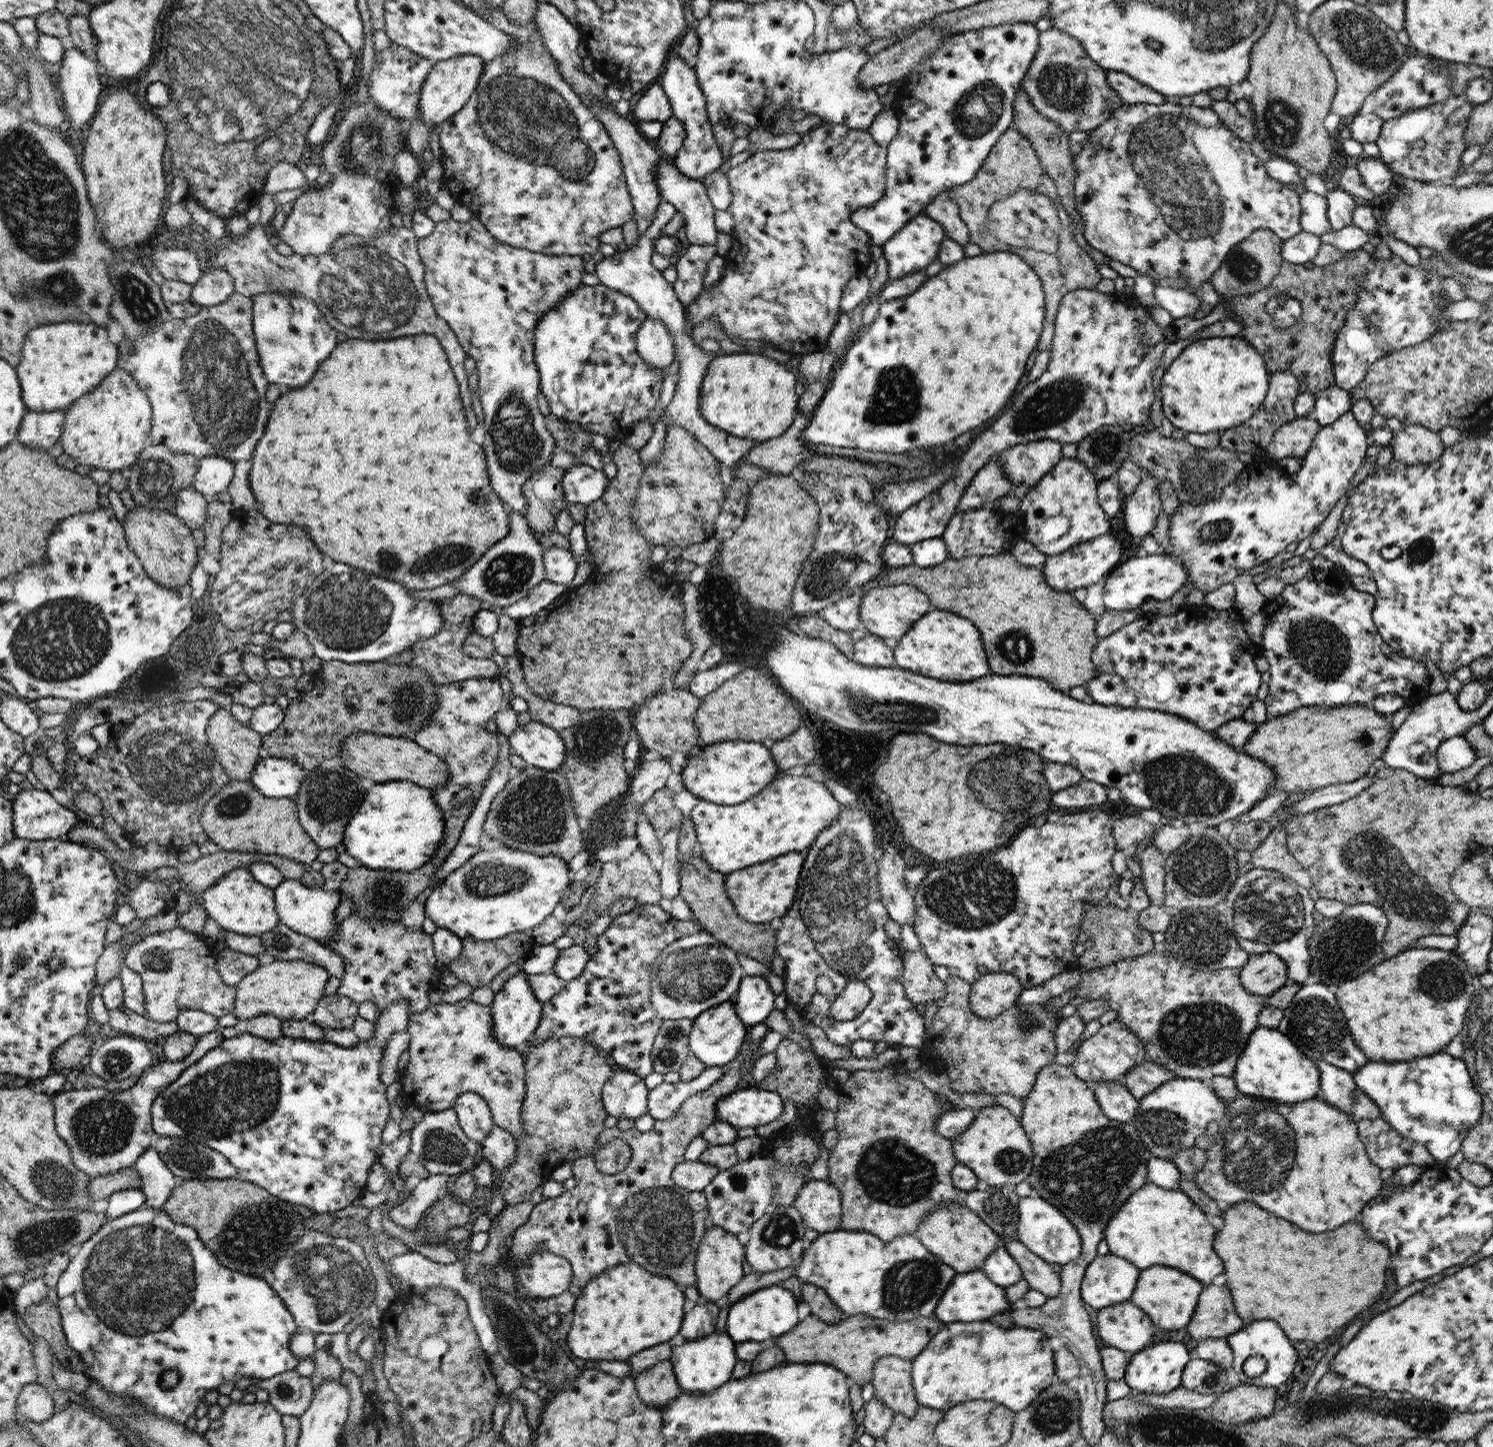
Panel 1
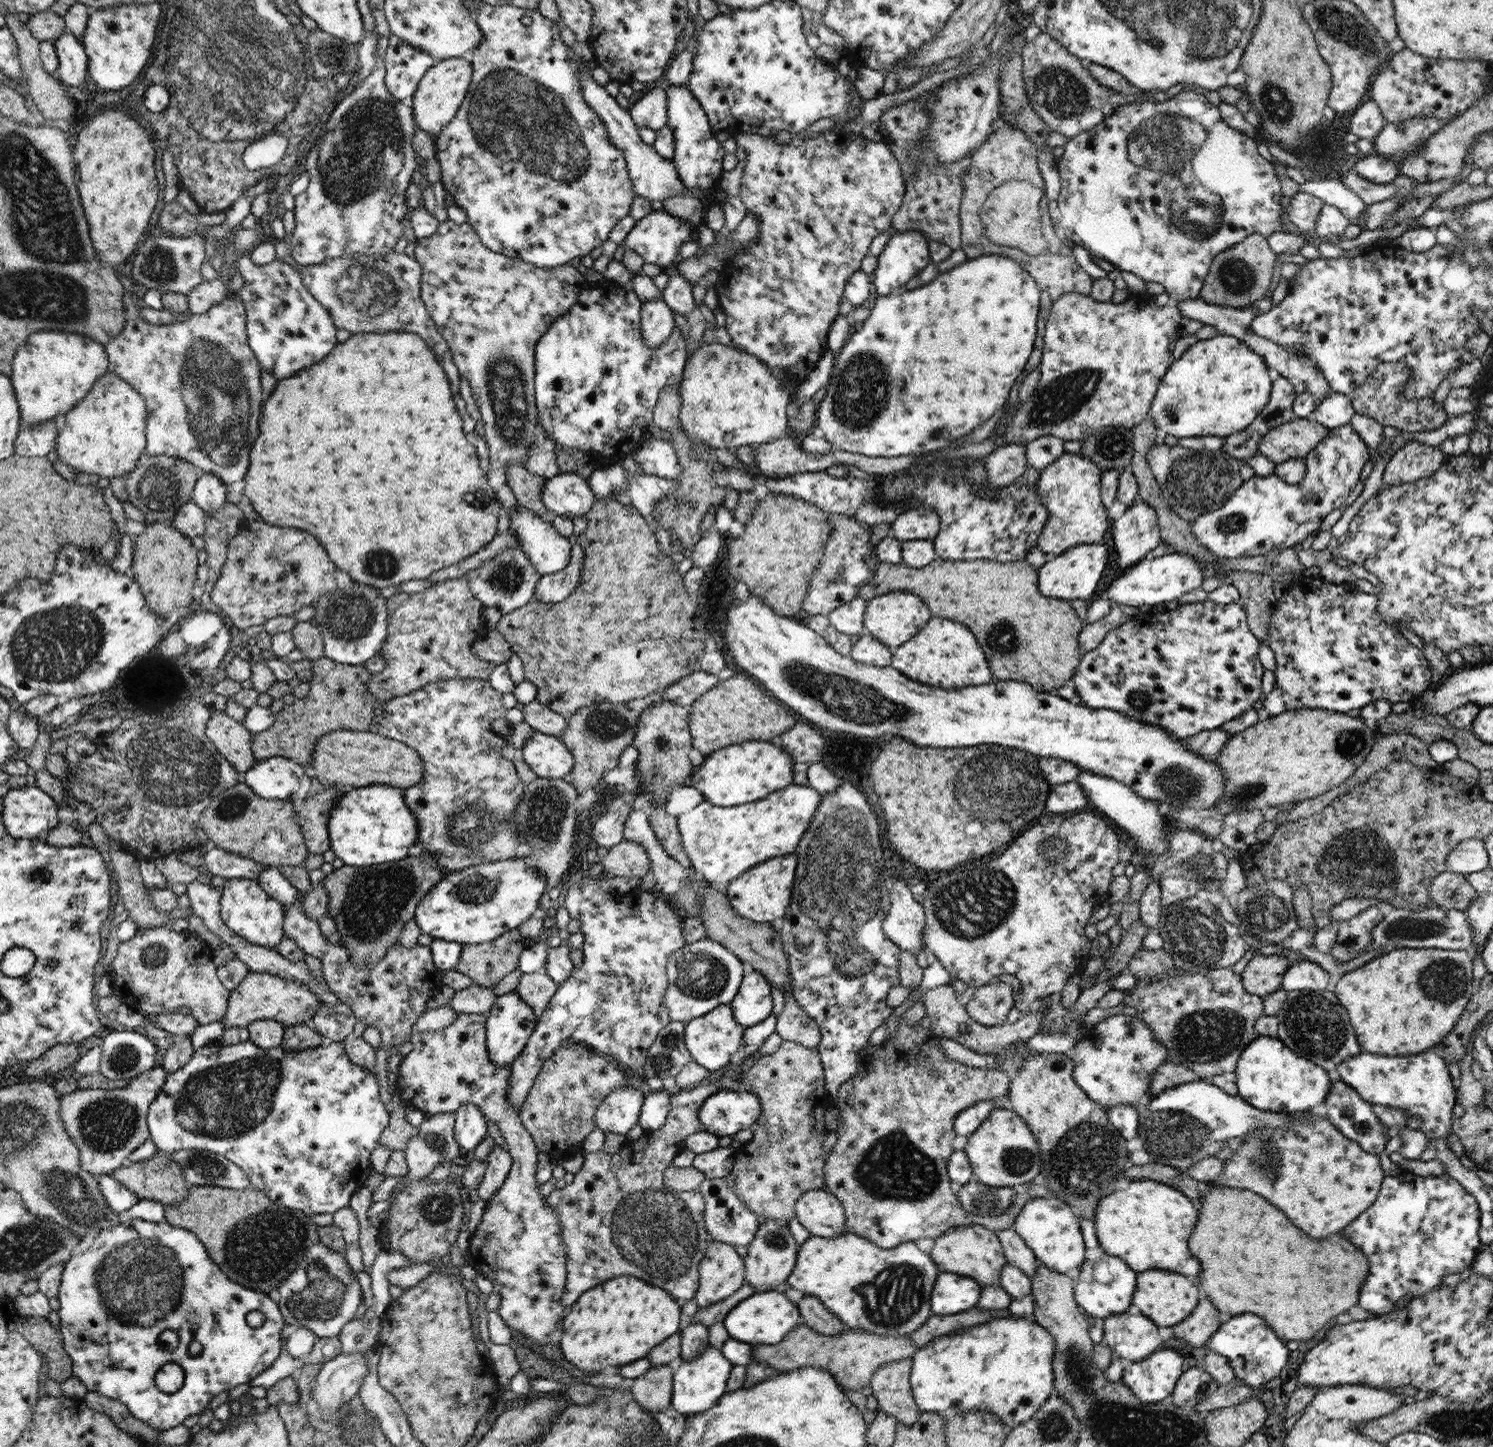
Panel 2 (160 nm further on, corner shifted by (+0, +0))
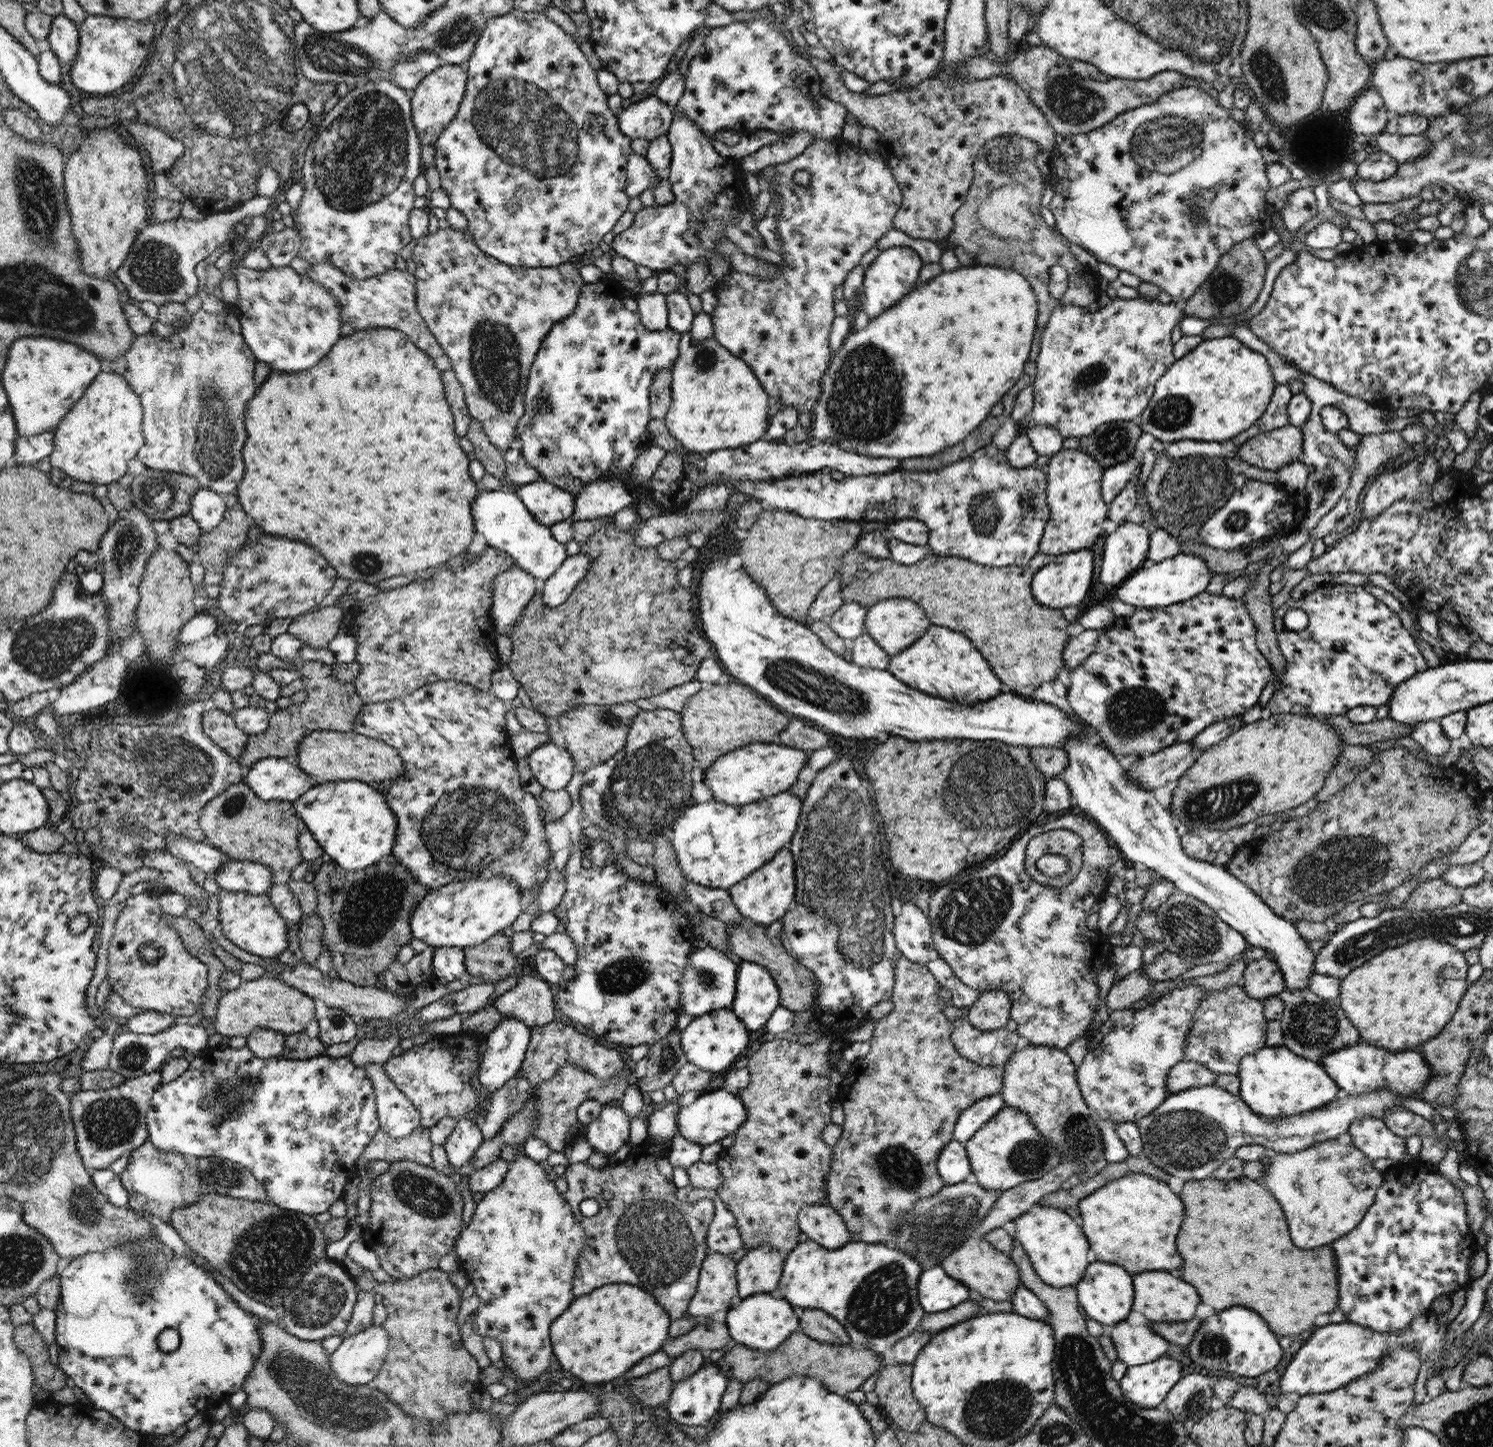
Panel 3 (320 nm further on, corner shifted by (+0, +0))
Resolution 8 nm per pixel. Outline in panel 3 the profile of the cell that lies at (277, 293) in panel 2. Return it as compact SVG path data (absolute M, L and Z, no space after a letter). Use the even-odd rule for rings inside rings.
M238 265L235 270L238 290L238 305L235 311L242 319L244 341L260 362L270 365L272 372L292 372L292 370L308 370L320 362L340 338L340 306L328 289L312 282L307 275L300 276L290 266L270 267L259 271Z

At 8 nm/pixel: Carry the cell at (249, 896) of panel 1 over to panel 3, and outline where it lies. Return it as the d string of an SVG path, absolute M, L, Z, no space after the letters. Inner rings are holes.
M221 891L218 906L220 909L218 919L222 925L223 936L238 948L268 959L273 956L278 957L288 948L287 920L284 920L270 896L254 895L243 891Z

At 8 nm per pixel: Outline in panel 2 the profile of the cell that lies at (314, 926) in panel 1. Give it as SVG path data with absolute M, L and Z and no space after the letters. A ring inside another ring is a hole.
M264 867L255 881L260 884L260 888L264 889L268 897L274 897L275 900L282 902L284 907L300 902L300 891L294 889L291 881L278 867Z

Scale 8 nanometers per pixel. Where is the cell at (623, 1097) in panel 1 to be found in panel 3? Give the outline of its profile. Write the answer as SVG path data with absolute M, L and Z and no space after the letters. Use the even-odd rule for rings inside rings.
M602 1105L598 1118L587 1124L584 1137L595 1152L603 1152L606 1156L614 1155L630 1141L631 1119L623 1108Z

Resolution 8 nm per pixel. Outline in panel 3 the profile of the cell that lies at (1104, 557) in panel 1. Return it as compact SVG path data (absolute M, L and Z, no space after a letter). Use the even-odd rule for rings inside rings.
M1089 549L1068 552L1055 556L1040 570L1032 573L1032 594L1036 602L1048 608L1066 608L1081 606L1085 603L1086 594L1092 584L1094 574L1094 552Z

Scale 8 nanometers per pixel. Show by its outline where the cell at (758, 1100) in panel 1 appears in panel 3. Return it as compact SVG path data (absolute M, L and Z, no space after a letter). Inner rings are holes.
M724 1089L711 1090L700 1094L690 1105L681 1107L677 1112L676 1122L678 1134L694 1144L712 1144L726 1136L734 1136L735 1132L747 1120L746 1105L740 1097Z

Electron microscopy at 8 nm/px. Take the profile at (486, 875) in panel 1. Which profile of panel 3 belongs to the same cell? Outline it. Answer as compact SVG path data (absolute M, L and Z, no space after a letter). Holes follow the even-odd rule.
M505 876L494 878L471 878L432 889L430 894L416 907L411 925L414 936L429 947L472 947L482 944L522 914L520 909L520 884Z

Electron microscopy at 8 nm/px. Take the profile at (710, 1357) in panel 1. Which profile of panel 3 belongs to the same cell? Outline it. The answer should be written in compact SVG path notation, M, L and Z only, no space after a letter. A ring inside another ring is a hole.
M712 1364L673 1385L668 1410L670 1416L686 1426L709 1426L709 1420L720 1412L728 1378Z

